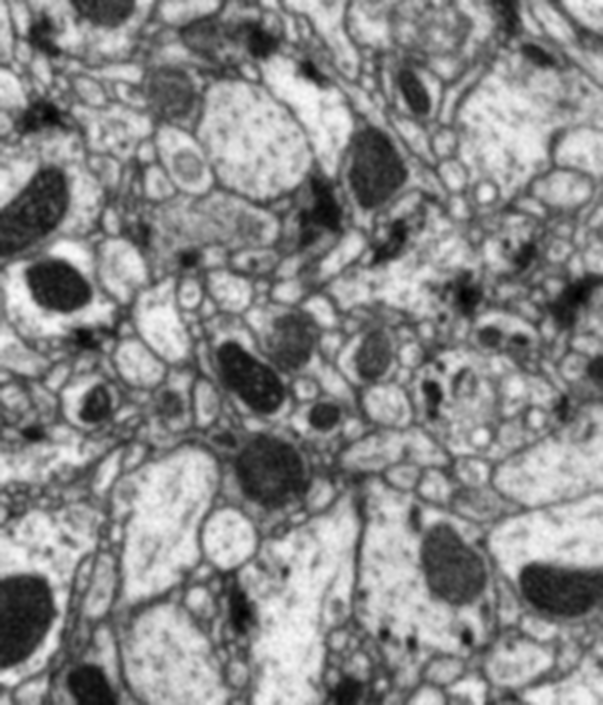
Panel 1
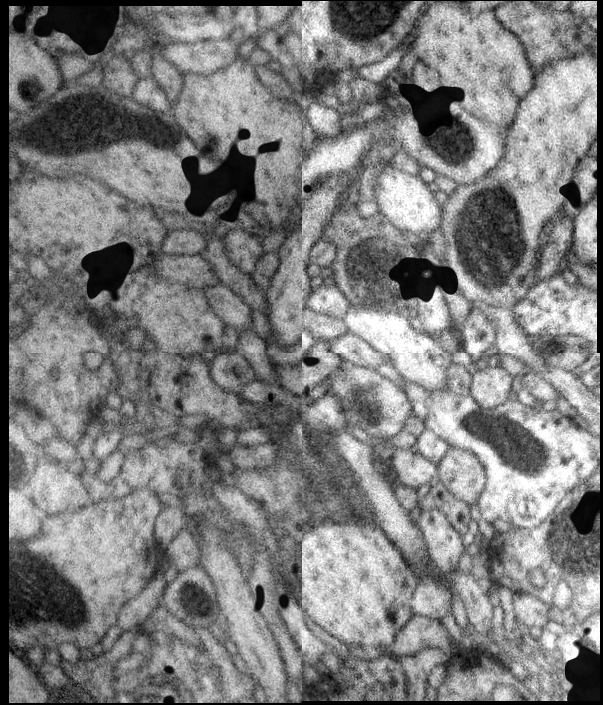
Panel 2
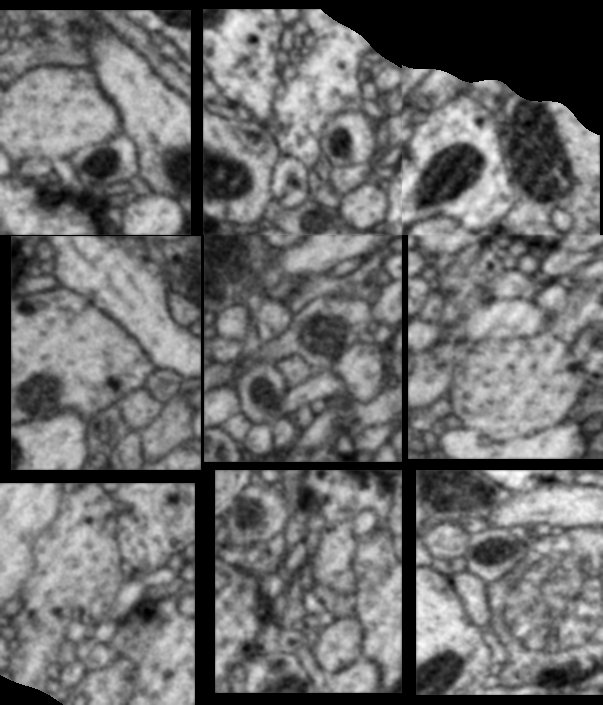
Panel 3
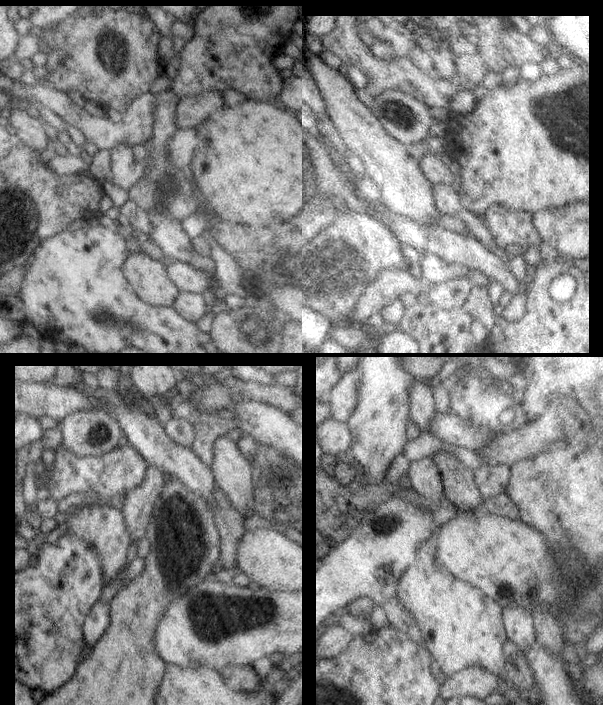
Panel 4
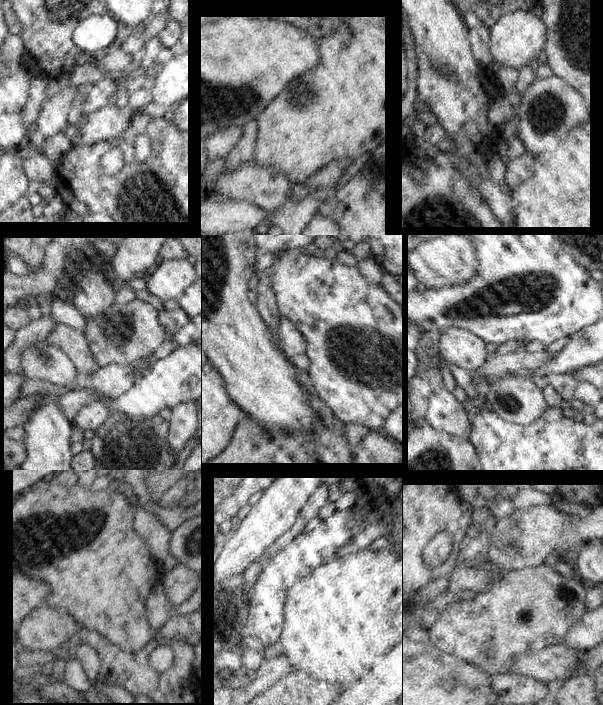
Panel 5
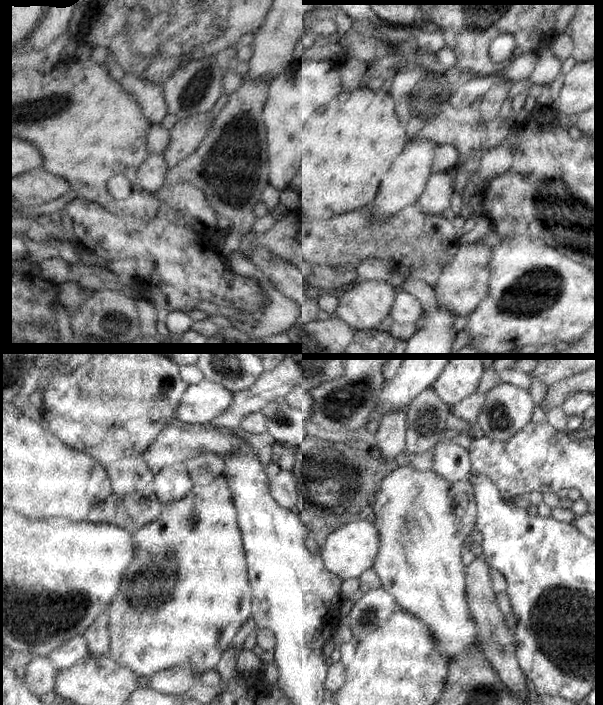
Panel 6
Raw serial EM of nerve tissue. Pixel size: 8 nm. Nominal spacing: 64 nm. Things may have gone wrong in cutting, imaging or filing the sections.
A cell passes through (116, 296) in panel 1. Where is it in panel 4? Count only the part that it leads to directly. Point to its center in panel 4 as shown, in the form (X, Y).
(148, 278)

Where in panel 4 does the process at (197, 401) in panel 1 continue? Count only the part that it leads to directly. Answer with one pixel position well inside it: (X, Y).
(231, 475)

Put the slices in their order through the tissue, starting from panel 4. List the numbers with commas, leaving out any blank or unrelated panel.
4, 2, 5, 3, 6, 1

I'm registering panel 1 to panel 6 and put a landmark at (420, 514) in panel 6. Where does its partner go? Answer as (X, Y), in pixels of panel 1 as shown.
(167, 499)

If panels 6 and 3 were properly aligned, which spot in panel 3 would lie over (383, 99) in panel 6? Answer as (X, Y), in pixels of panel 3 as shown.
(580, 378)

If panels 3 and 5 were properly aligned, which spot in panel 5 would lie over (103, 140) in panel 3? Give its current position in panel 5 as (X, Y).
(570, 124)

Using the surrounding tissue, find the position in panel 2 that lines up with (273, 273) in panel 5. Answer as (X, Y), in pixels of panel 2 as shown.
(564, 256)

